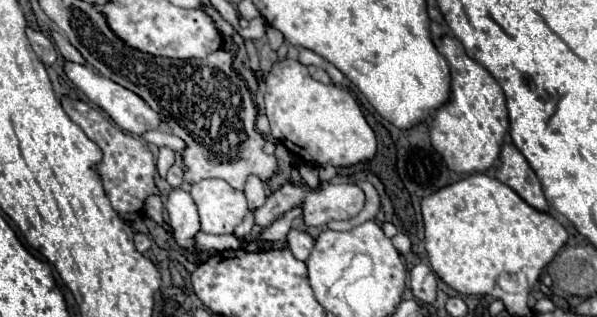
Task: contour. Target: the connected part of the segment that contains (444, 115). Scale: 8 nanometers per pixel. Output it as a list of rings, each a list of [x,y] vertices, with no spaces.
[[[443,37],[439,51],[451,67],[451,101],[435,111],[431,123],[431,143],[443,155],[455,173],[485,173],[499,157],[505,133],[509,131],[509,115],[505,93],[491,73],[475,63],[457,39]]]

